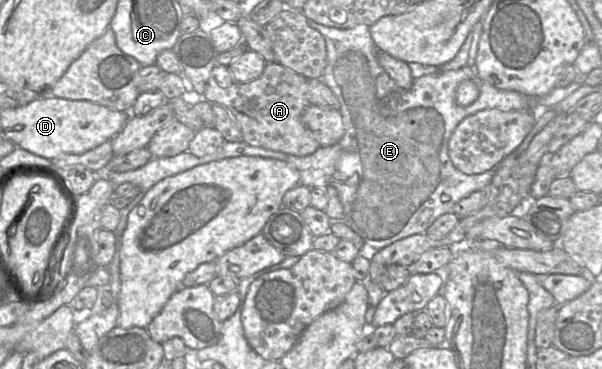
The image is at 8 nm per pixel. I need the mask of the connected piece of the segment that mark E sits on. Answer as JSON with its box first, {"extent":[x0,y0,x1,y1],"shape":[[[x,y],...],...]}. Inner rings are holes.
{"extent":[74,18,586,353],"shape":[[[307,18],[307,24],[322,34],[326,43],[326,66],[321,80],[331,89],[339,101],[339,111],[342,116],[345,132],[341,140],[328,147],[319,147],[313,154],[299,157],[283,152],[272,151],[261,147],[253,147],[242,142],[227,142],[212,154],[197,157],[189,151],[173,157],[152,158],[144,166],[131,171],[115,172],[108,170],[107,165],[101,171],[94,171],[97,177],[108,178],[114,187],[124,182],[132,183],[140,188],[139,195],[125,208],[120,209],[120,222],[115,231],[117,237],[117,249],[113,259],[107,266],[110,274],[109,289],[113,296],[113,304],[101,314],[91,314],[84,321],[74,326],[74,333],[78,336],[83,348],[91,353],[99,340],[113,328],[117,327],[119,316],[118,296],[121,289],[120,280],[120,246],[130,211],[142,200],[146,192],[164,178],[175,176],[187,170],[213,161],[240,156],[255,156],[278,159],[296,168],[300,174],[299,184],[312,188],[326,188],[333,186],[339,195],[343,206],[343,217],[332,222],[342,222],[360,236],[368,248],[378,251],[398,240],[415,234],[425,233],[434,221],[445,213],[453,213],[454,205],[471,193],[486,188],[494,175],[495,169],[490,169],[481,174],[467,175],[459,171],[451,162],[448,155],[448,141],[456,126],[467,116],[485,109],[531,110],[537,111],[536,121],[532,130],[523,142],[515,150],[517,154],[523,153],[530,145],[532,139],[551,120],[547,118],[544,108],[553,108],[575,90],[586,83],[573,81],[566,87],[555,87],[547,95],[540,98],[531,98],[513,90],[500,90],[489,83],[478,79],[473,67],[466,66],[469,50],[473,40],[472,30],[465,39],[455,57],[439,67],[437,73],[427,73],[413,79],[410,89],[399,87],[393,79],[380,66],[377,55],[378,48],[370,35],[370,29],[366,25],[357,25],[348,29],[339,29],[318,24]],[[464,80],[474,81],[479,89],[479,96],[472,104],[460,106],[455,101],[457,86]]]}

